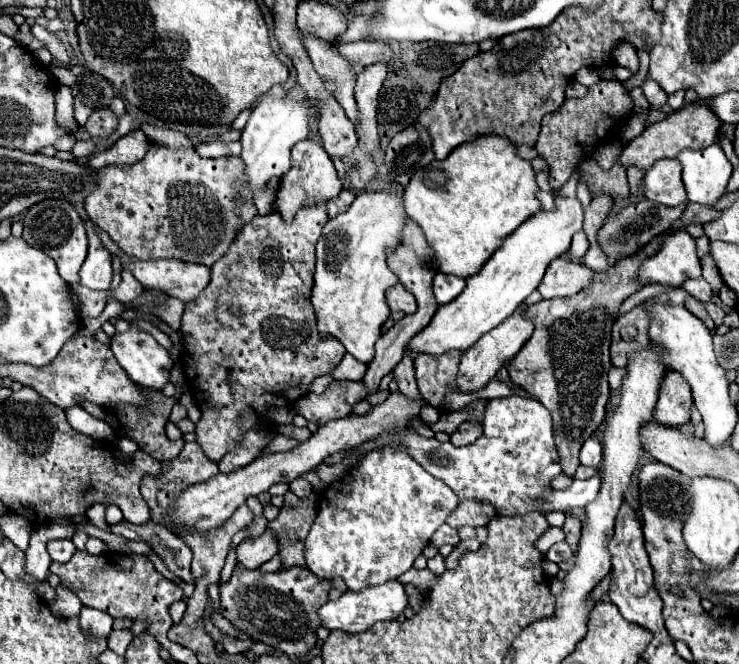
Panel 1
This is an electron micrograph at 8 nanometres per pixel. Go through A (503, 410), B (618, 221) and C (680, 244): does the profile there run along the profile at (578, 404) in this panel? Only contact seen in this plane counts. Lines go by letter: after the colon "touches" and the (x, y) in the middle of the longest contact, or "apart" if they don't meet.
A: touches (552, 427)
B: touches (638, 250)
C: touches (645, 259)

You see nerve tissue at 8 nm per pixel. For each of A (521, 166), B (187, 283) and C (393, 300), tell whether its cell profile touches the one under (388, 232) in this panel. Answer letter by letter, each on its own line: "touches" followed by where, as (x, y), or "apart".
A: touches (403, 203)
B: apart
C: touches (386, 298)

